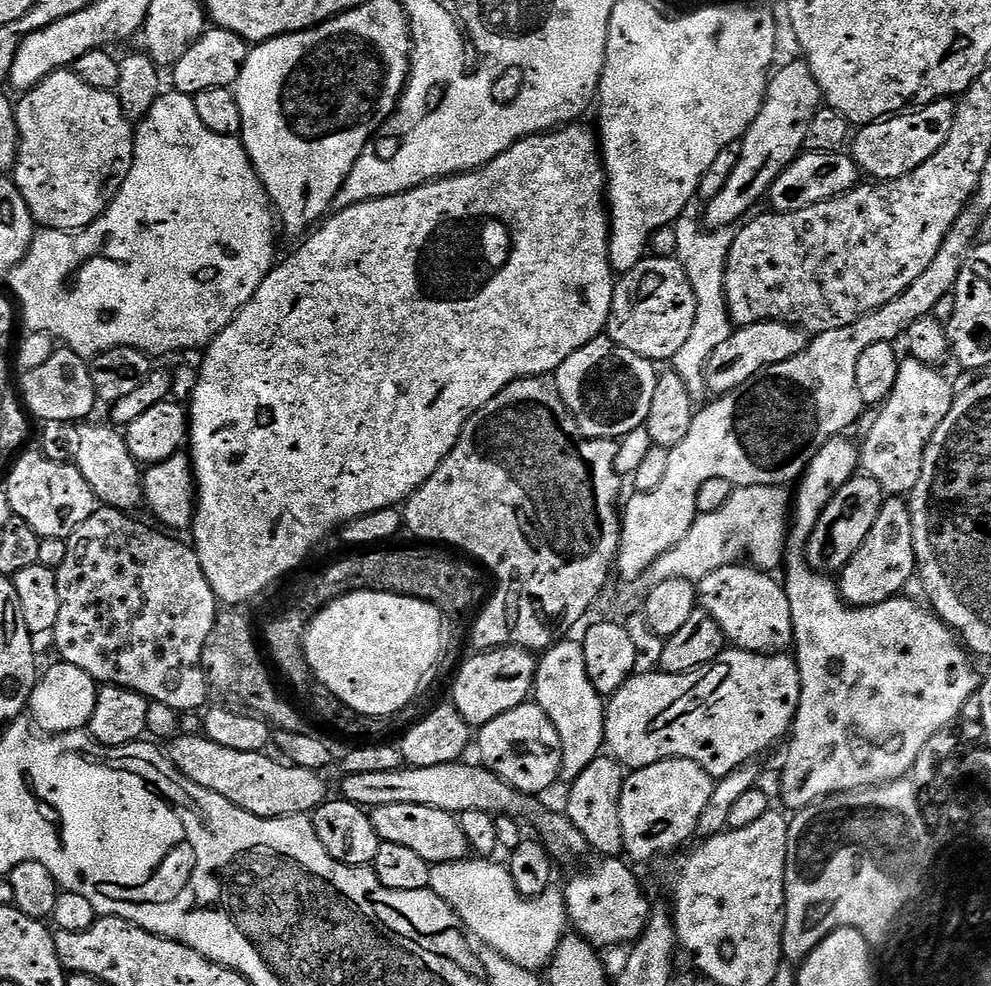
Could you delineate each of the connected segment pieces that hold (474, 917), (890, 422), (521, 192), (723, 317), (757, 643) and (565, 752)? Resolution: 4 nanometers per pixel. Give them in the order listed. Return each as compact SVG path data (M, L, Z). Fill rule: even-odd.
M465 858L456 860L453 864L431 865L432 873L428 887L434 894L438 894L438 898L442 898L452 907L461 925L477 940L481 940L487 948L494 949L502 958L523 968L547 969L569 927L568 912L564 906L561 889L552 886L540 896L520 896L507 867L484 868L484 864L485 861L480 858Z
M911 358L901 359L898 382L894 382L894 390L879 405L877 412L880 413L864 445L861 443L858 448L863 475L877 480L885 493L899 497L910 494L918 486L926 446L934 430L942 426L942 418L950 414L953 399L954 391L940 370Z
M569 122L555 130L541 132L534 136L523 136L521 140L516 141L506 151L498 154L490 163L483 164L481 168L437 178L427 184L419 184L417 188L411 188L408 192L399 192L393 196L378 196L374 200L364 200L361 204L351 204L349 208L340 208L337 211L337 216L329 215L311 233L313 236L289 260L282 261L283 259L281 259L273 267L272 271L268 273L268 277L260 283L258 290L250 298L250 302L246 302L246 306L242 306L238 310L236 317L212 339L211 344L203 349L204 361L198 364L199 376L190 397L190 407L187 409L189 418L188 439L190 449L192 448L190 459L196 486L196 508L192 514L190 529L192 537L190 540L198 554L198 562L206 574L206 582L210 582L216 599L221 605L244 606L240 604L254 599L255 596L262 595L275 580L280 580L287 572L294 571L311 554L315 544L322 543L332 531L333 535L337 529L350 523L354 518L365 516L374 510L403 505L408 497L415 494L431 478L434 470L438 470L438 466L458 442L460 432L466 426L468 419L482 406L486 406L486 402L490 402L502 389L510 386L515 380L525 380L528 376L548 376L555 373L556 369L562 366L562 362L566 362L566 358L570 358L570 354L574 354L574 350L578 350L583 344L589 344L591 340L596 339L607 329L608 315L612 309L616 285L612 265L608 263L610 221L606 211L606 177L600 158L597 133L591 127L589 128L583 128L580 122Z
M688 214L681 215L674 224L676 229L674 258L682 266L682 270L686 270L686 278L690 278L690 286L694 290L696 299L694 326L690 326L690 334L686 334L686 342L682 342L682 350L678 350L674 361L674 371L693 394L705 391L704 367L708 365L710 354L734 331L724 294L724 271L726 270L728 248L732 244L732 236L729 233L724 233L727 231L713 230L711 227L701 224L696 220L691 220Z
M739 562L723 564L718 570L701 578L698 582L699 607L710 614L710 618L718 624L725 641L731 647L741 648L743 652L787 653L793 647L792 615L788 593L784 591L783 583L777 577L776 580L772 577L775 575L755 566L749 566L747 563L744 564Z
M560 638L537 659L536 682L534 685L534 702L558 730L562 742L562 766L560 780L571 782L590 766L605 751L604 710L605 697L594 690L590 674L586 674L586 654L579 639Z

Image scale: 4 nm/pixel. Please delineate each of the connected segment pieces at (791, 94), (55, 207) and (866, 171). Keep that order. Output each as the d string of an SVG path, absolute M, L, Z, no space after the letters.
M797 58L793 64L778 68L771 73L760 113L739 141L739 156L733 172L726 178L722 190L707 201L709 225L728 226L724 224L732 224L739 216L747 217L753 211L751 208L755 206L756 199L767 193L780 169L796 159L804 144L808 120L822 106L820 87L808 63Z
M75 70L52 72L19 98L15 109L20 145L14 179L33 221L41 229L57 228L63 232L93 224L108 209L108 203L130 174L136 149L133 121L123 112L115 91L98 90L82 82Z
M937 98L916 107L885 116L882 120L874 120L857 131L860 133L856 141L855 136L851 141L850 154L865 177L876 182L902 178L922 166L922 162L926 162L944 145L950 134L950 126L954 126L956 104L948 98Z

